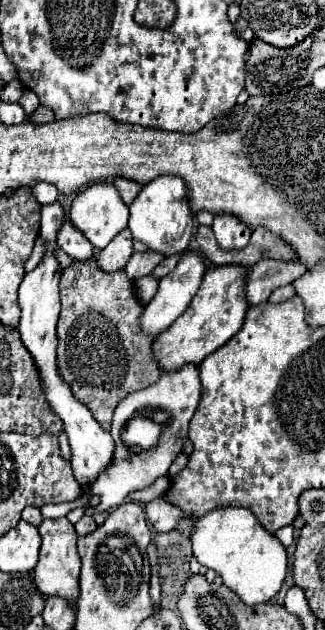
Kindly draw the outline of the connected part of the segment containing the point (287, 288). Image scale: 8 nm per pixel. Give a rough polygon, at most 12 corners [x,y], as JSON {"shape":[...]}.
{"shape":[[292,285],[278,287],[270,295],[270,303],[282,303],[294,297]]}

